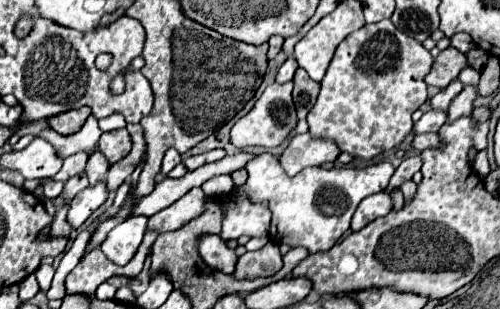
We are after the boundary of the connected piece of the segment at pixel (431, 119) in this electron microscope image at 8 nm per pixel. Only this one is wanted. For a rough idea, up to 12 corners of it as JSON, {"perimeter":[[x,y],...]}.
{"perimeter":[[426,112],[416,124],[416,134],[438,132],[448,120],[446,112]]}

